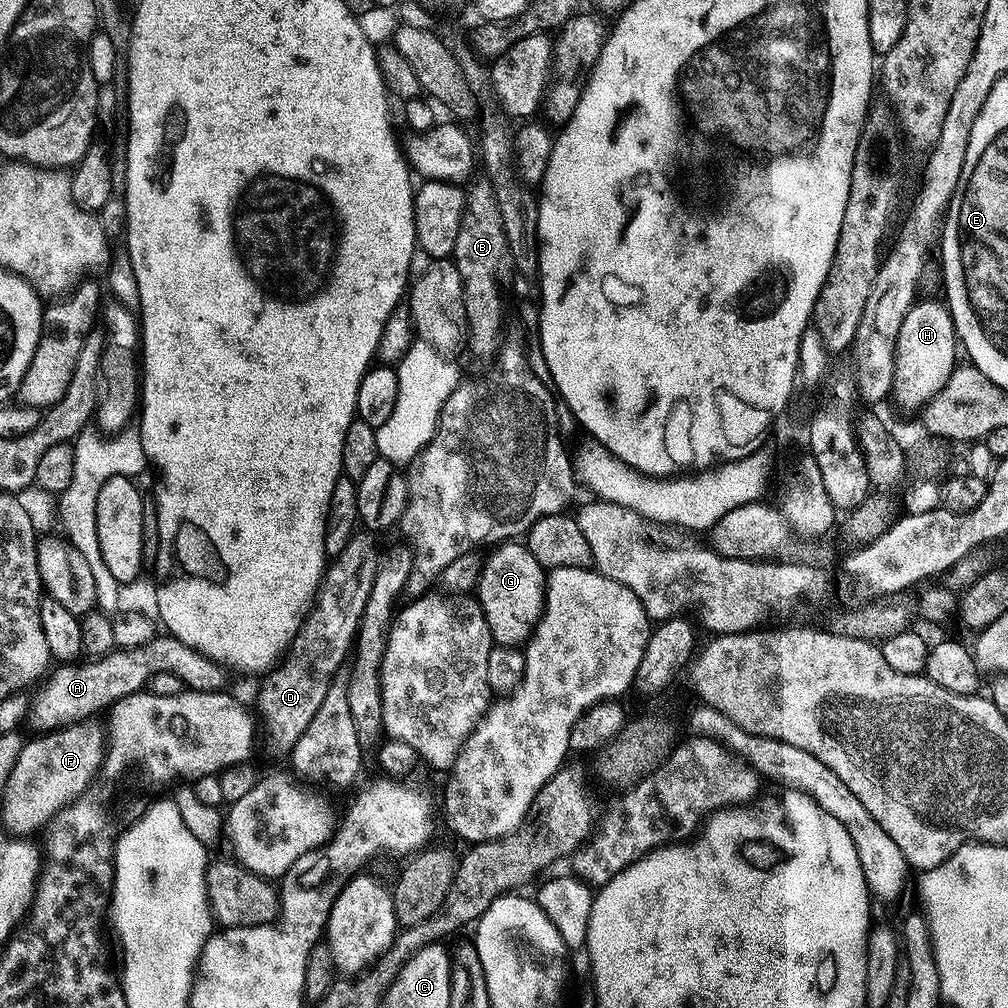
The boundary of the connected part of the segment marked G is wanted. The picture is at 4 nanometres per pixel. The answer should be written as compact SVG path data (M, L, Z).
M500 542L496 548L482 560L480 577L476 581L474 589L478 597L480 608L484 612L484 620L490 626L490 634L493 641L498 644L523 645L531 636L533 628L540 620L540 614L544 609L544 586L546 583L546 569L544 565L534 558L534 554L524 542Z

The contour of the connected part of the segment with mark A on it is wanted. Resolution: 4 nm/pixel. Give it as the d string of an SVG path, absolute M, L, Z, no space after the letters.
M158 634L150 642L146 642L146 646L138 646L137 648L116 648L102 656L93 659L88 664L80 664L81 662L64 662L59 665L57 672L52 677L47 677L48 682L41 688L40 694L33 697L30 706L31 723L36 723L40 730L49 730L59 728L65 724L71 724L72 721L82 720L84 717L91 717L96 710L105 707L111 707L122 698L126 698L130 694L141 691L152 679L154 674L174 674L178 678L182 678L185 689L194 692L218 692L225 687L224 684L228 680L228 676L224 673L225 665L218 659L212 659L206 653L202 653L197 648L183 644L179 638L171 634Z

